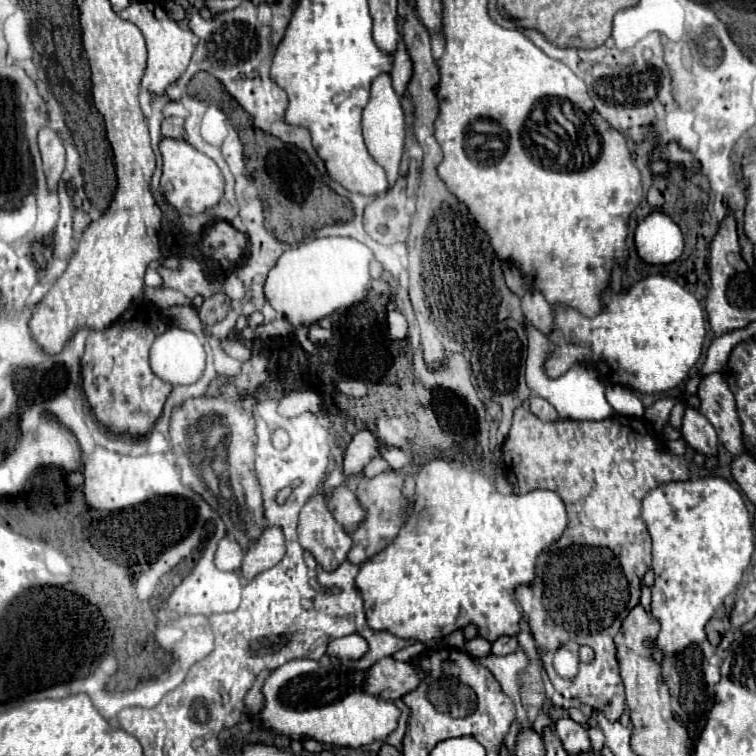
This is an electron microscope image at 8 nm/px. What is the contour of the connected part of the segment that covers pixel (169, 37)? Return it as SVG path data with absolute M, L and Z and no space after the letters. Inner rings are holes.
M134 2L128 8L124 8L120 12L120 16L124 20L134 22L146 38L148 62L146 62L146 72L142 76L142 86L146 90L150 90L150 94L156 94L156 96L164 94L166 86L174 84L182 76L182 72L186 70L190 56L198 44L198 38L190 30L180 28L172 18L168 18L168 14L160 2Z

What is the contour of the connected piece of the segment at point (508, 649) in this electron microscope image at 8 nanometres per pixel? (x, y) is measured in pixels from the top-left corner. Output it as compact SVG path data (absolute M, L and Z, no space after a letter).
M500 636L492 642L492 654L496 656L508 656L518 648L518 640L514 636Z

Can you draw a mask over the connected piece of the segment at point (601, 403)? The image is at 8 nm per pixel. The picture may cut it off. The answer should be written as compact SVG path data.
M530 322L524 324L526 334L528 334L528 358L526 358L526 382L528 388L532 390L532 394L548 400L560 418L568 418L568 420L606 420L608 416L614 414L614 408L608 404L606 400L606 386L600 382L598 372L592 368L592 364L584 364L584 362L576 362L572 364L572 368L568 368L568 372L564 372L558 378L550 378L544 372L544 364L546 360L550 360L550 356L554 354L554 344L548 340L546 334L538 332Z

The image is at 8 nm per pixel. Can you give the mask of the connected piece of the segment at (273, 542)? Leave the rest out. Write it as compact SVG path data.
M264 530L262 536L250 546L250 550L244 556L242 562L242 576L246 580L252 580L256 574L272 568L278 564L278 560L284 556L284 534L282 530Z

